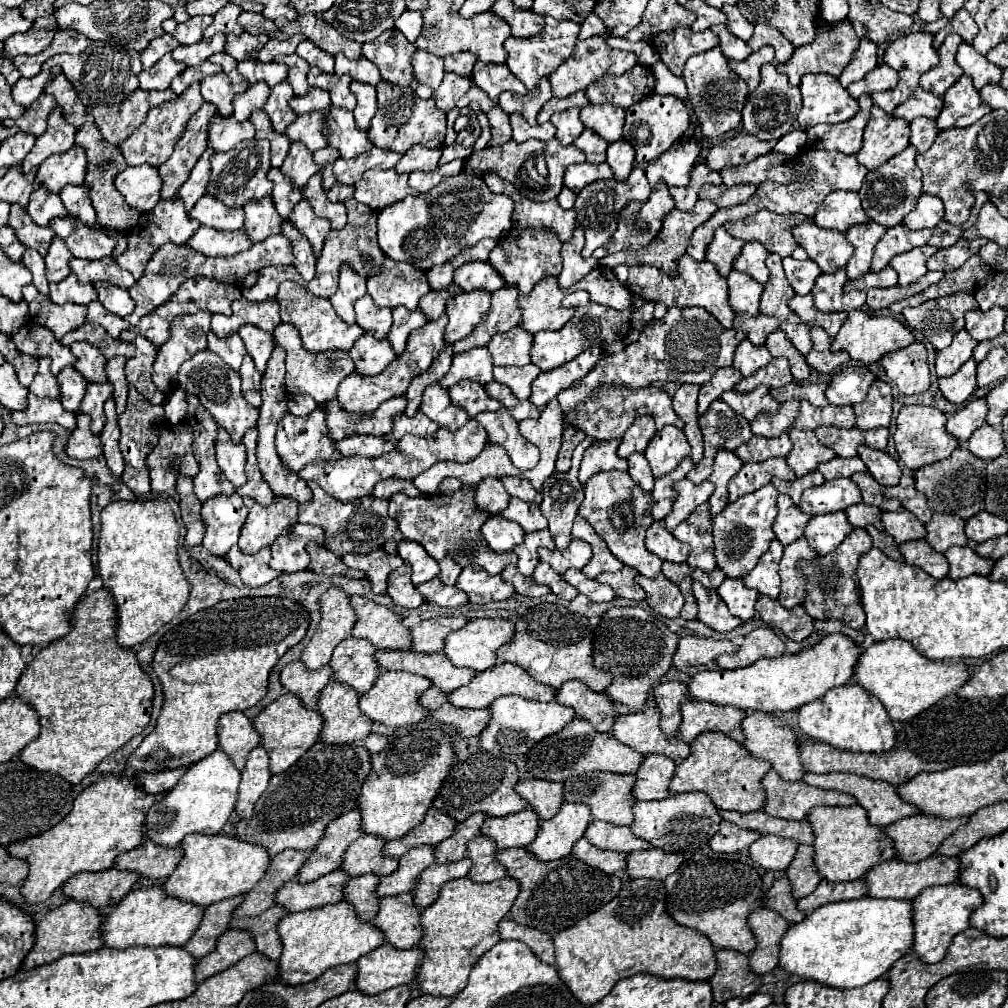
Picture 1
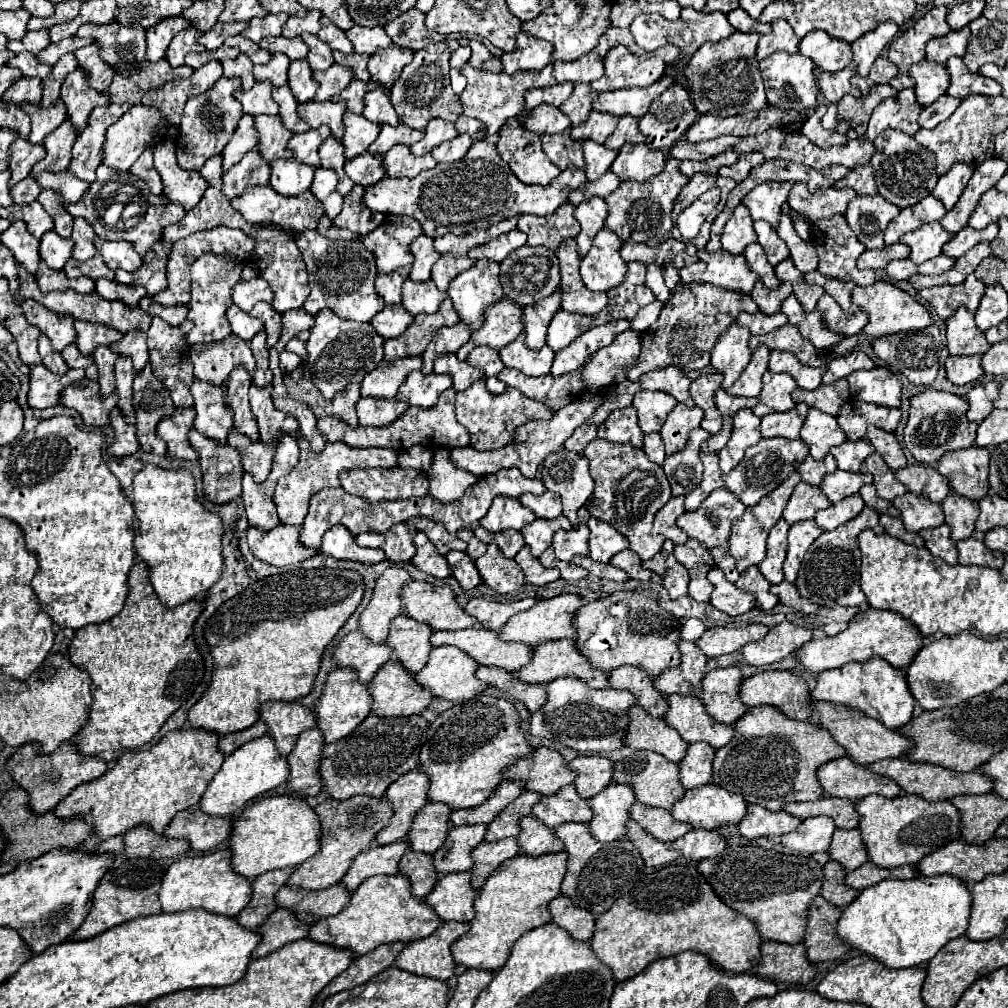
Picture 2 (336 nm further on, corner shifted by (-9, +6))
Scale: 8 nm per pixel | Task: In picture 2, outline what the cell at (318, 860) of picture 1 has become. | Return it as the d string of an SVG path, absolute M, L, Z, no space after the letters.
M418 768L414 772L408 772L406 776L400 776L394 784L388 786L384 798L390 802L394 814L390 818L390 824L376 834L370 846L390 844L406 836L414 814L428 802L426 788L428 788L426 776L424 772L418 772Z

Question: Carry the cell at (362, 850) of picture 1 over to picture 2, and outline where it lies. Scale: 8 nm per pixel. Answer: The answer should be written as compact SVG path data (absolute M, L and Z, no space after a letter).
M428 802L412 820L412 826L408 832L410 850L434 854L446 840L448 816L450 816L450 810L446 808L446 804Z

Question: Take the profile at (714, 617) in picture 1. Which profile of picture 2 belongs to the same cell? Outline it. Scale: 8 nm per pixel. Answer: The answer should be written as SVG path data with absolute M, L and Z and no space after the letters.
M712 568L708 572L708 582L714 584L710 604L714 608L726 612L728 616L740 616L740 614L744 614L744 612L754 608L754 604L756 604L754 596L738 590L732 582L728 582L720 568Z

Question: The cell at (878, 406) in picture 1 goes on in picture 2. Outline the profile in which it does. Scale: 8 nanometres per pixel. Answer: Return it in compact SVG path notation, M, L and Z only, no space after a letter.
M872 368L872 370L858 370L848 376L850 394L854 400L898 408L900 406L900 380L888 368Z

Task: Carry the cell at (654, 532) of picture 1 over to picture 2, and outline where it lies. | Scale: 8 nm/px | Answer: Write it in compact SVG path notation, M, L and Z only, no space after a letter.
M670 498L670 502L656 512L654 532L672 540L674 544L686 544L688 536L676 526L676 518L684 514L684 498Z

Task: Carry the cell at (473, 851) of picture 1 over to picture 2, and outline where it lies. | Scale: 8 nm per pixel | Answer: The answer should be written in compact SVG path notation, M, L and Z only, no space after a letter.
M526 816L520 820L518 844L520 844L518 854L532 858L564 850L564 844L554 836L554 830L544 828L544 824L534 816Z

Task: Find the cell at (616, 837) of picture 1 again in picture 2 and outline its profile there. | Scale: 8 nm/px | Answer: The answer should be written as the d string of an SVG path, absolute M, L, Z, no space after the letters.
M638 802L632 804L630 808L630 818L638 822L638 826L648 832L650 836L654 836L660 842L672 842L680 836L684 836L686 832L690 832L688 824L680 824L676 822L668 810L660 810L660 808L650 808L650 806L642 806Z

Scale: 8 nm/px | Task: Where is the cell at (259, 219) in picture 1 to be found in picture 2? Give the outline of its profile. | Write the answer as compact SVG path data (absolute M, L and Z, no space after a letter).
M276 160L270 166L270 188L282 196L298 196L312 184L314 168L306 168L306 164L298 164L296 160Z

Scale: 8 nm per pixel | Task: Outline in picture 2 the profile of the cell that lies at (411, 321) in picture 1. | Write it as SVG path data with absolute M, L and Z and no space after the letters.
M406 280L402 286L402 292L404 292L402 306L412 316L418 316L422 312L426 312L426 314L436 312L440 308L440 304L448 298L446 292L442 294L442 292L438 292L438 288L434 288L434 282L414 284L412 280Z

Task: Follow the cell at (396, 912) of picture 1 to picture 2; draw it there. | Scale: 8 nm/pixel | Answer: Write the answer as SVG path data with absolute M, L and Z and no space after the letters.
M458 872L438 878L424 902L434 908L442 922L470 922L474 918L474 898L476 892L470 886L470 872Z

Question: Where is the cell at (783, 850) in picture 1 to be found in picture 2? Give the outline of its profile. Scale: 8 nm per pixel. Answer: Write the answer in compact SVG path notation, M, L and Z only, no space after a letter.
M806 818L802 824L782 836L782 846L800 854L826 852L830 846L830 838L836 830L836 824L830 818Z

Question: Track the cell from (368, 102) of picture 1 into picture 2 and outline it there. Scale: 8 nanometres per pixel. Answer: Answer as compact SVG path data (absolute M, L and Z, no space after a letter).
M390 44L390 48L386 48L386 52L378 52L378 56L374 56L374 58L370 58L370 62L368 62L368 70L370 70L370 76L372 76L372 80L376 82L376 84L380 84L382 88L384 88L384 92L390 92L390 88L392 88L392 84L394 84L394 80L400 76L400 72L402 72L402 68L412 60L412 52L406 52L406 48L392 48L394 44Z

